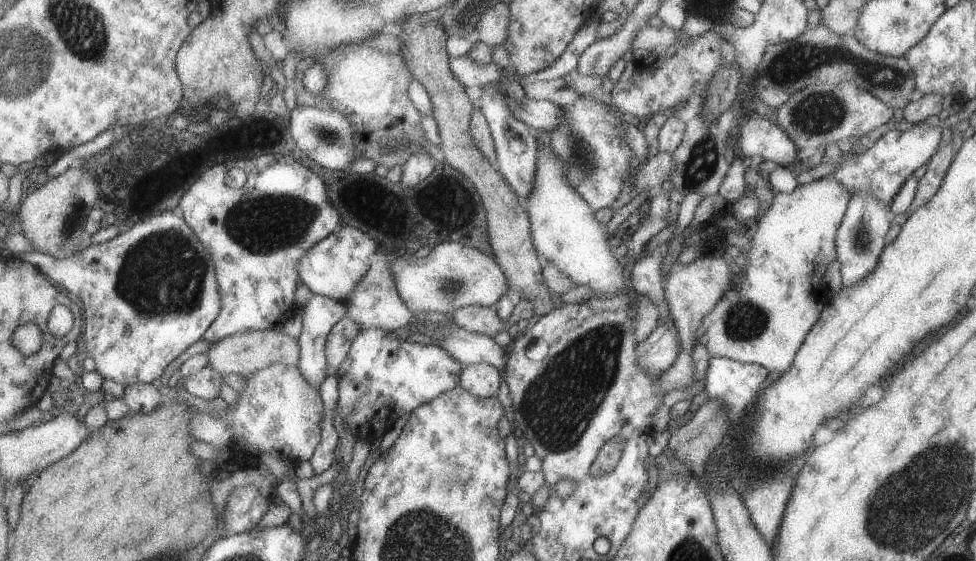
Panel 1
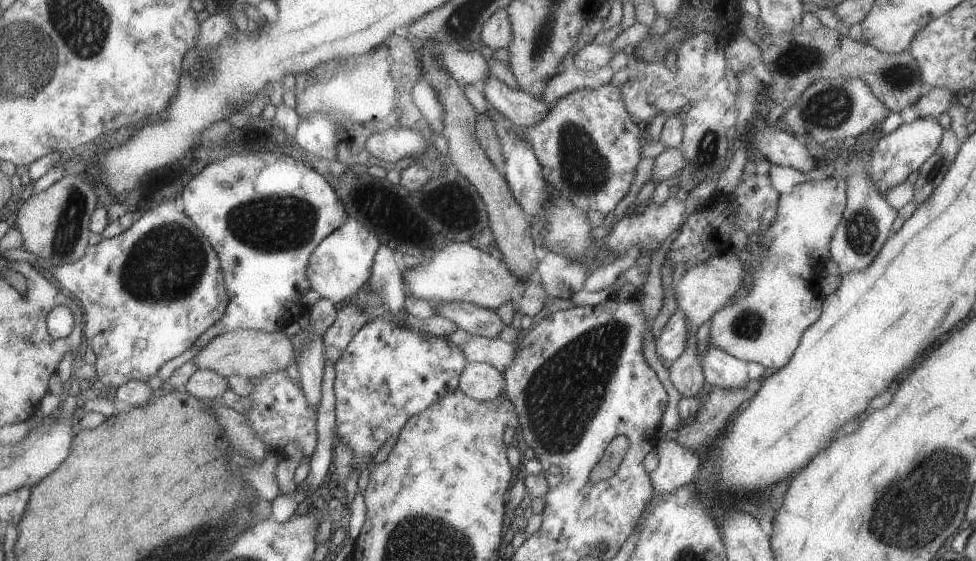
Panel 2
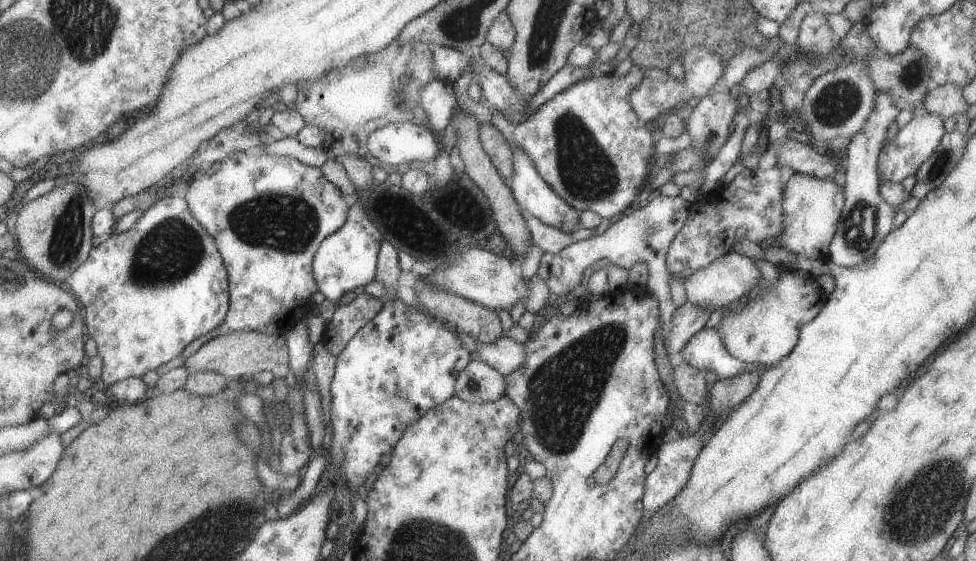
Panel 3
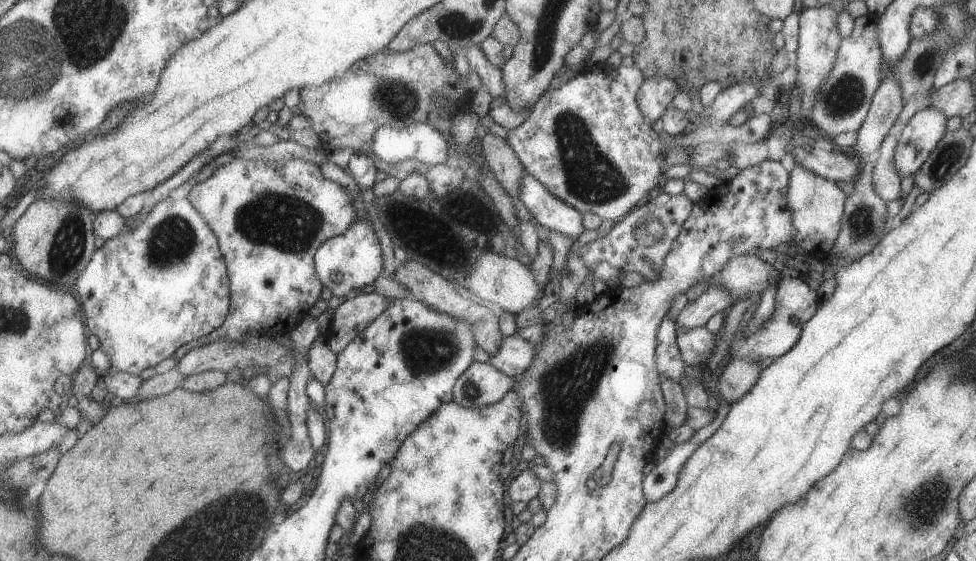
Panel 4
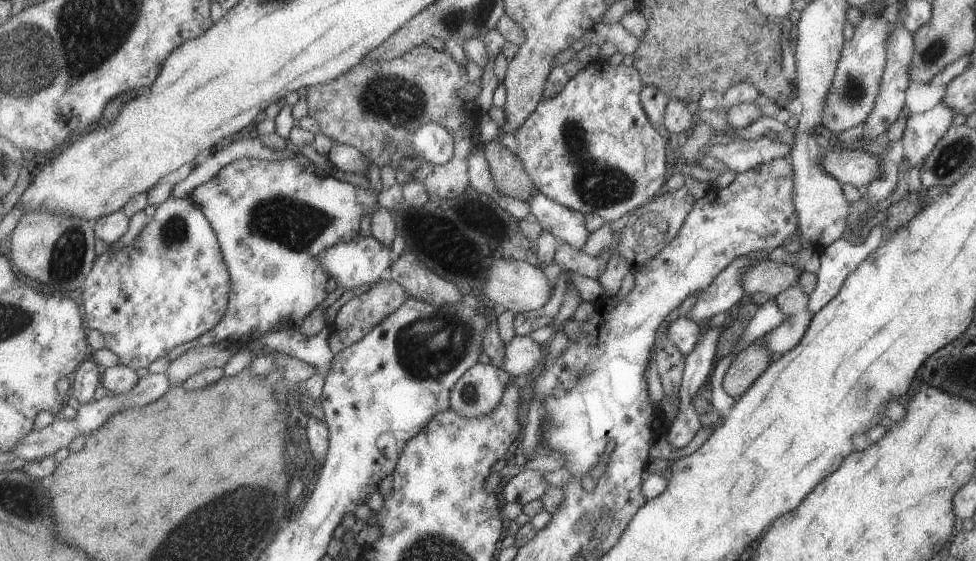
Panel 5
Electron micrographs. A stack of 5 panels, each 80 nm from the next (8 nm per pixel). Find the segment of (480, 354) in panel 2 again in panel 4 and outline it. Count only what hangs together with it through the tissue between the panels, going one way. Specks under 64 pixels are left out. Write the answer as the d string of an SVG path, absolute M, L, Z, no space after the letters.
M515 333L508 338L502 338L495 354L490 355L487 363L509 378L519 378L529 368L533 354L535 345Z

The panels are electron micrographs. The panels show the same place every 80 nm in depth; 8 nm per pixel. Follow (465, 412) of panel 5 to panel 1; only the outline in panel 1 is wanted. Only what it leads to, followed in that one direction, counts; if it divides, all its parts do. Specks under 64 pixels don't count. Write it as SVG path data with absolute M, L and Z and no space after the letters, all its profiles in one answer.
M477 363L462 368L458 385L476 398L488 398L497 394L501 376L489 364Z

